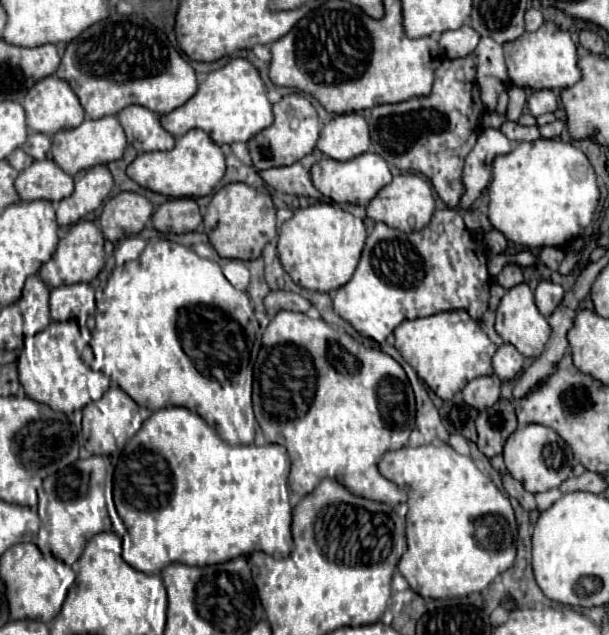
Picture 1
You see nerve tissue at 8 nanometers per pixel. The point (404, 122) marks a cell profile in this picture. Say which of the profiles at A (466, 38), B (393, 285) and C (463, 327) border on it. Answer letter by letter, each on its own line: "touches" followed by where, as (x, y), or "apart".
A: touches (457, 57)
B: touches (450, 207)
C: apart

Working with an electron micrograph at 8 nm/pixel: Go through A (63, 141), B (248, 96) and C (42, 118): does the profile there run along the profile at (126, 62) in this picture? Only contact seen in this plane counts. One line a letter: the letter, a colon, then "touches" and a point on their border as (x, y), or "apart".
A: touches (102, 116)
B: touches (183, 103)
C: touches (72, 91)

